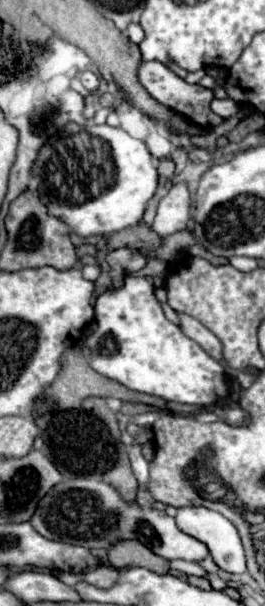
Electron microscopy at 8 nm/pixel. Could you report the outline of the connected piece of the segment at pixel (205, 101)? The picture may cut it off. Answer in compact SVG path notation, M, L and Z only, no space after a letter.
M143 62L143 64L139 66L139 74L137 74L137 76L139 76L141 86L143 86L157 102L161 102L161 104L167 106L167 108L173 108L173 110L185 114L185 116L191 118L195 124L199 124L199 126L217 126L217 124L223 122L223 118L217 116L217 114L213 114L211 108L209 108L211 100L215 98L215 96L213 96L213 90L203 88L203 86L199 86L199 84L187 84L183 78L179 78L179 76L177 76L171 68L167 68L165 64L161 64L161 62Z

